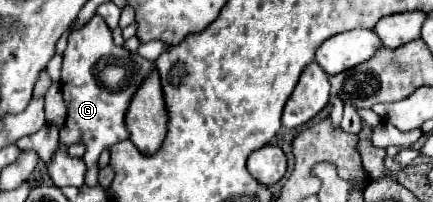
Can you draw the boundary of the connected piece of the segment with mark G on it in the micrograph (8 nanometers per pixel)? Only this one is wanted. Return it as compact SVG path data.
M93 16L81 30L75 30L69 34L69 44L67 50L63 52L63 70L61 70L61 92L65 98L65 106L67 106L67 122L65 126L59 130L59 140L65 146L73 146L73 144L83 144L85 146L85 164L89 168L87 172L87 186L95 186L97 184L97 158L105 148L111 148L113 144L129 138L129 132L123 124L125 118L125 110L129 106L131 96L135 94L139 82L155 68L153 62L141 58L139 54L131 54L121 46L113 44L111 38L111 30L107 28L105 20L101 16Z

